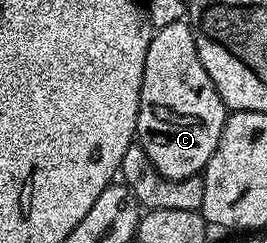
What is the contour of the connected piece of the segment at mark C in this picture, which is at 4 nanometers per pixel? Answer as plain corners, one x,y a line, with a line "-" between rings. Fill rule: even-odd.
184,21
159,28
150,41
150,49
146,49
136,118
136,139
154,169
167,179
200,175
210,157
214,157
214,149
218,149
229,114
198,57
192,28

